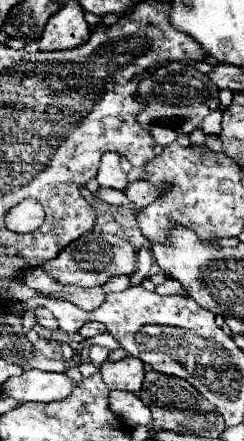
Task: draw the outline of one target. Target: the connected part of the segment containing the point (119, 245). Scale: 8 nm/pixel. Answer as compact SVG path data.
M91 231L77 239L77 243L67 245L55 259L43 263L43 269L63 285L79 285L79 287L97 287L105 285L115 275L131 275L135 271L137 251L135 247L121 237Z

